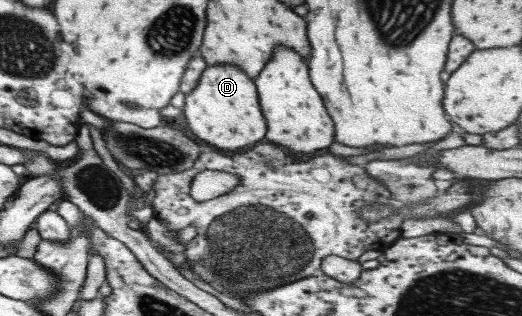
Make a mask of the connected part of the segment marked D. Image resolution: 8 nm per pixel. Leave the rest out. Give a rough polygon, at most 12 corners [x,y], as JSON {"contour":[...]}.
{"contour":[[206,66],[181,109],[200,141],[234,153],[264,140],[253,80]]}

